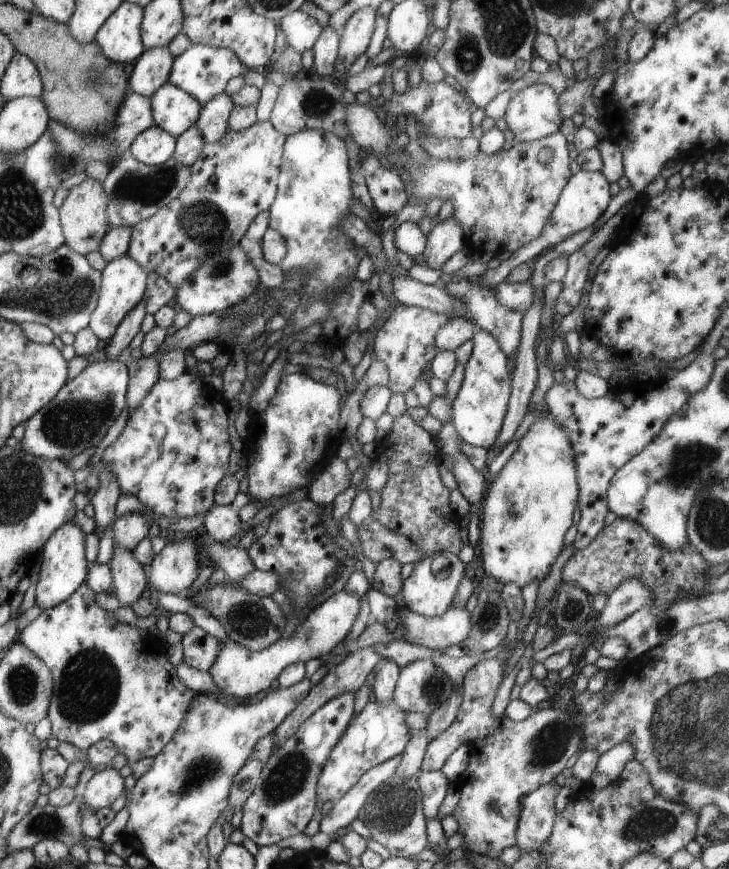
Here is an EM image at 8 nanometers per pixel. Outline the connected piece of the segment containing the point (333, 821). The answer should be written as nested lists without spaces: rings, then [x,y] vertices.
[[[404,752],[378,766],[374,766],[344,794],[326,816],[321,815],[319,828],[324,834],[334,834],[340,828],[347,827],[358,818],[358,812],[364,806],[368,796],[376,787],[395,775],[398,764],[402,762]]]

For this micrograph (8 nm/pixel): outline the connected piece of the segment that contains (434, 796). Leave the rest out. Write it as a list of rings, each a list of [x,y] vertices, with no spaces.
[[[420,771],[416,775],[422,792],[423,812],[427,820],[438,820],[439,808],[448,794],[449,780],[438,771]]]

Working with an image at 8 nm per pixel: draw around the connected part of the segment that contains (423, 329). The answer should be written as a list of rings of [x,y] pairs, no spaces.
[[[398,304],[386,322],[379,328],[376,338],[374,338],[374,350],[378,357],[388,368],[389,382],[388,388],[392,392],[407,393],[419,381],[420,374],[424,366],[428,364],[439,352],[434,340],[440,326],[448,322],[450,318],[462,317],[458,312],[458,306],[450,314],[438,314],[432,310],[412,305]]]

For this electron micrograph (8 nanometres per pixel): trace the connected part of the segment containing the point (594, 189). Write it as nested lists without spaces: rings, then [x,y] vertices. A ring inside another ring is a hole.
[[[582,170],[573,174],[566,183],[566,186],[560,193],[558,202],[550,214],[550,218],[542,230],[540,236],[531,240],[528,244],[521,246],[518,250],[515,250],[509,259],[502,261],[498,268],[494,270],[487,270],[480,278],[478,278],[478,284],[480,286],[490,286],[495,288],[502,283],[508,276],[508,273],[519,264],[533,262],[542,252],[547,251],[552,246],[564,242],[566,238],[578,234],[580,230],[585,230],[588,226],[594,225],[596,221],[604,214],[608,204],[612,199],[612,192],[610,192],[610,183],[606,180],[606,177],[602,174],[602,171],[587,171]]]

